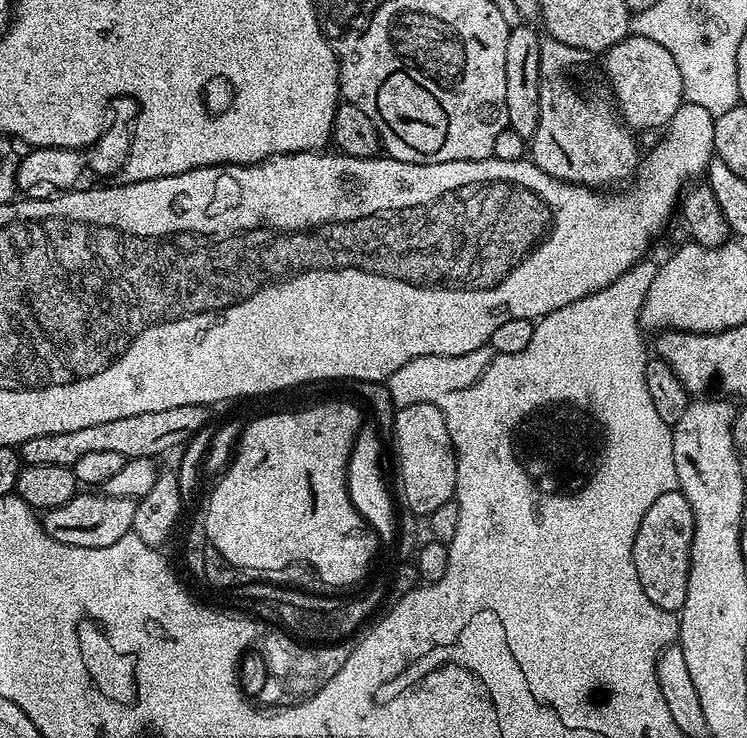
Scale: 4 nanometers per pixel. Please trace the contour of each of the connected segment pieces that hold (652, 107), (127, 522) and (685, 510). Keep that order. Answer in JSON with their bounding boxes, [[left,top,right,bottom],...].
[[602,34,685,130],[42,490,136,548],[634,490,693,613]]

